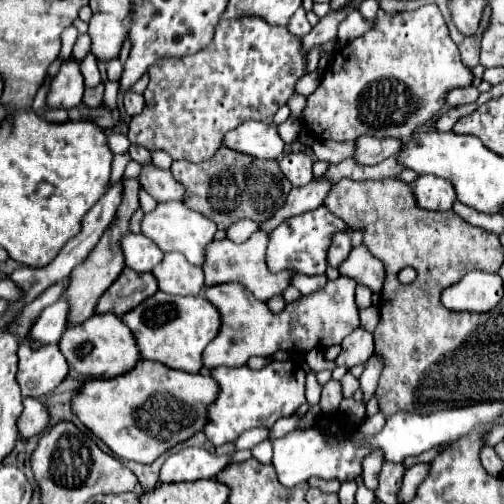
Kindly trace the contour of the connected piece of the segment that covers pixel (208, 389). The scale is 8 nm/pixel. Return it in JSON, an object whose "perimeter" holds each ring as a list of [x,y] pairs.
{"perimeter":[[[141,360],[131,372],[113,380],[85,382],[73,396],[73,412],[115,456],[151,464],[163,452],[203,430],[207,408],[217,398],[217,392],[217,382],[211,376],[189,374],[153,360]]]}

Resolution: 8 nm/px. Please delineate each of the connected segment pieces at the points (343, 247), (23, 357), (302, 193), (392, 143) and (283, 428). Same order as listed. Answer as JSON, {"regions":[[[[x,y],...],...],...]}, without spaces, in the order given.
{"regions":[[[[337,232],[337,236],[333,236],[333,244],[329,246],[329,256],[327,256],[327,264],[337,268],[351,252],[351,240],[347,232]]],[[[23,340],[19,346],[19,372],[17,384],[23,398],[39,398],[53,392],[67,376],[67,360],[61,356],[57,344],[41,350],[31,350],[29,342]]],[[[321,180],[319,182],[309,182],[307,186],[301,186],[301,188],[293,188],[291,194],[287,196],[287,202],[269,220],[263,220],[259,224],[259,230],[269,234],[281,222],[289,220],[289,216],[297,216],[301,212],[309,212],[309,210],[319,208],[329,190],[331,190],[331,184],[329,182],[321,182]]],[[[361,136],[355,140],[353,160],[357,160],[359,164],[379,164],[381,160],[395,156],[399,148],[401,148],[401,140],[393,140],[393,138],[377,140],[373,136]]],[[[289,416],[289,418],[281,418],[281,420],[277,420],[275,422],[275,426],[271,428],[271,440],[275,440],[275,438],[281,438],[283,434],[289,434],[289,432],[293,432],[295,428],[299,428],[299,420],[301,420],[301,416]]]]}

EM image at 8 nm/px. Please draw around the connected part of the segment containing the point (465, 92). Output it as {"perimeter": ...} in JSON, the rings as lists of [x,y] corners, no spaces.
{"perimeter":[[[467,86],[467,88],[455,88],[445,96],[445,102],[449,106],[461,106],[461,104],[471,104],[475,102],[479,96],[479,90],[475,86]]]}

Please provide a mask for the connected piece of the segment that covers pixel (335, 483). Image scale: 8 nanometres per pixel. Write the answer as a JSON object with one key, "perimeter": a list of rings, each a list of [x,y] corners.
{"perimeter":[[[313,476],[313,480],[309,480],[311,486],[321,488],[323,492],[339,492],[341,482],[339,480],[317,480],[317,476]]]}

